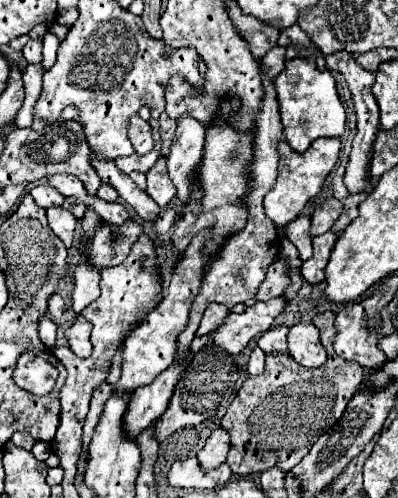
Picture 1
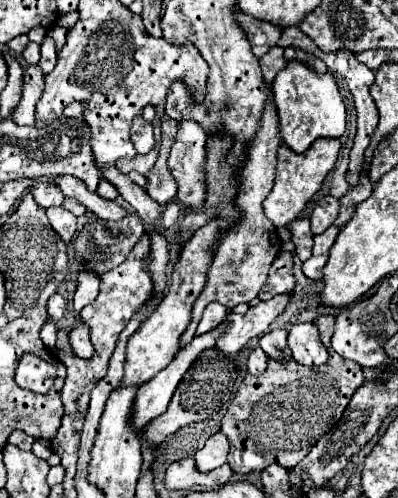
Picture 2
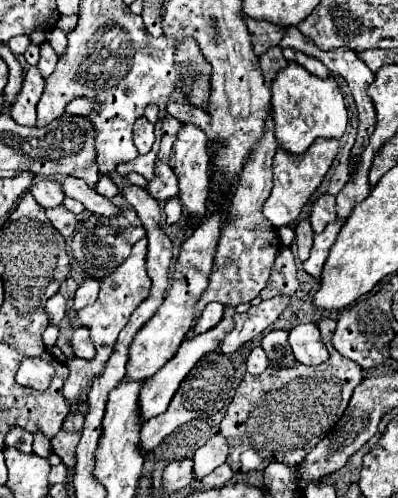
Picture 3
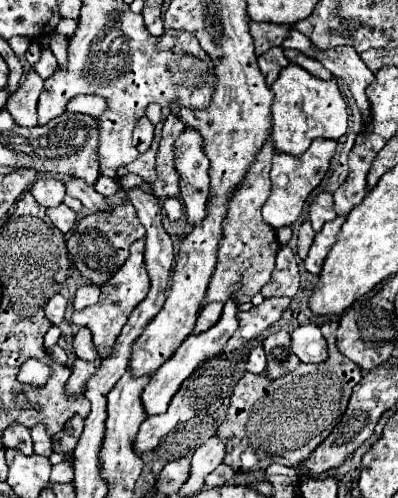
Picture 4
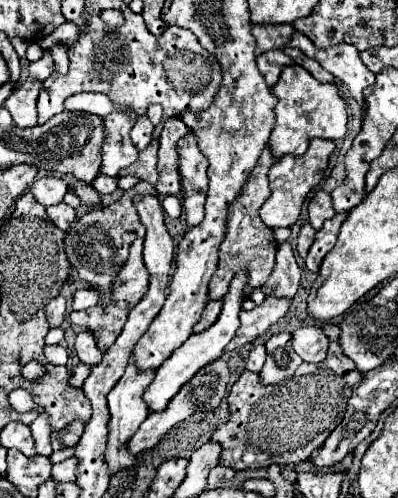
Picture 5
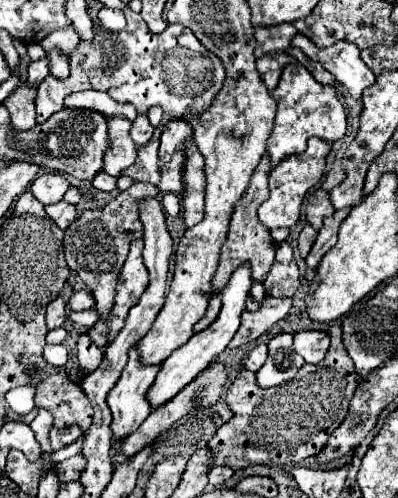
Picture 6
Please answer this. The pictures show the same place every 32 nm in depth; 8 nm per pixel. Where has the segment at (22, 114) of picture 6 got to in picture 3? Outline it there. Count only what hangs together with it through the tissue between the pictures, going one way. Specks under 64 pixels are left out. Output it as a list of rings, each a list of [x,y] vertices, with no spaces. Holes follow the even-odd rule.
[[[30,66],[24,74],[22,90],[10,108],[10,116],[20,126],[36,126],[36,104],[44,90],[44,78],[38,66]]]

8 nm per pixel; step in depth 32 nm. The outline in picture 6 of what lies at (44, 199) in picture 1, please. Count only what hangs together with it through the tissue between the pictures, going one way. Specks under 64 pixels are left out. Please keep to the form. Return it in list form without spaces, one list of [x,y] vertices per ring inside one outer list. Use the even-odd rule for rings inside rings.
[[[48,172],[42,174],[40,178],[36,178],[30,186],[30,192],[36,196],[36,200],[40,200],[42,204],[56,204],[64,198],[66,190],[68,190],[70,182],[56,172]]]

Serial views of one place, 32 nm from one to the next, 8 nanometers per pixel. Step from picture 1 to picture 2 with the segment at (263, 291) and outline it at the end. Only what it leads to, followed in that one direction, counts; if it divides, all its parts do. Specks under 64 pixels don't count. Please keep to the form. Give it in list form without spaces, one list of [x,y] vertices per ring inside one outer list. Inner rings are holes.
[[[288,252],[280,254],[270,272],[268,272],[268,280],[264,282],[264,288],[260,288],[260,300],[270,300],[278,294],[288,294],[292,292],[292,288],[296,286],[296,280],[294,280],[294,262],[292,262],[292,256]]]

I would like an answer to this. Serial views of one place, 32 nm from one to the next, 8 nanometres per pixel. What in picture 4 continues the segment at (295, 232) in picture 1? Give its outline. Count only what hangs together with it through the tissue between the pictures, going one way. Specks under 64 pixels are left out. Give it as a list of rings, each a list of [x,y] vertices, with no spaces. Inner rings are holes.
[[[306,220],[306,222],[302,222],[302,226],[300,226],[300,230],[298,230],[298,256],[304,260],[306,256],[308,256],[308,250],[310,250],[310,246],[312,246],[312,242],[314,242],[314,230],[312,230],[312,226],[310,226],[310,222]]]

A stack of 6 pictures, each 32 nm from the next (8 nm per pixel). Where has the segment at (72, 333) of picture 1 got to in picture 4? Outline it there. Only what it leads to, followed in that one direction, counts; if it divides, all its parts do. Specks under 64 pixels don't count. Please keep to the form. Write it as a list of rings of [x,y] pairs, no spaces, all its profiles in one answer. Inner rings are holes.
[[[80,328],[80,330],[74,334],[74,352],[76,352],[76,356],[82,358],[82,360],[88,360],[88,362],[96,360],[98,352],[96,352],[96,348],[94,348],[94,342],[92,342],[92,336],[90,336],[88,328]]]

